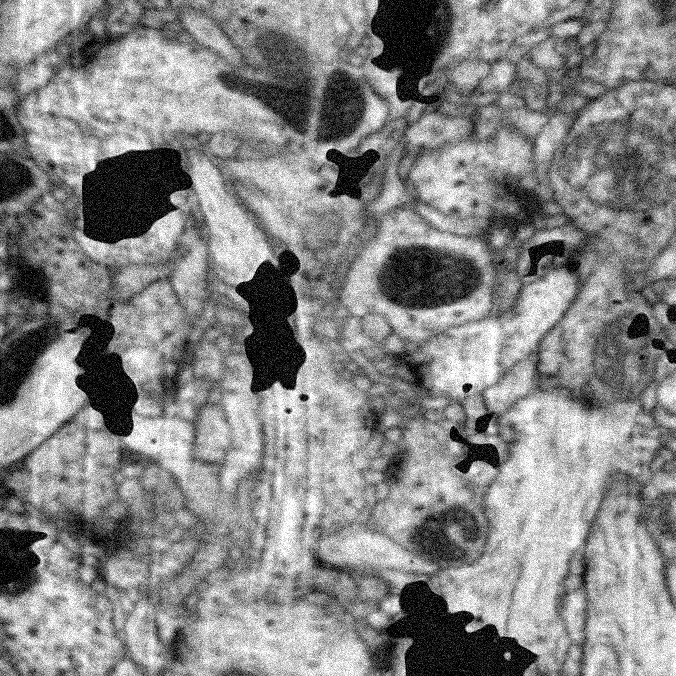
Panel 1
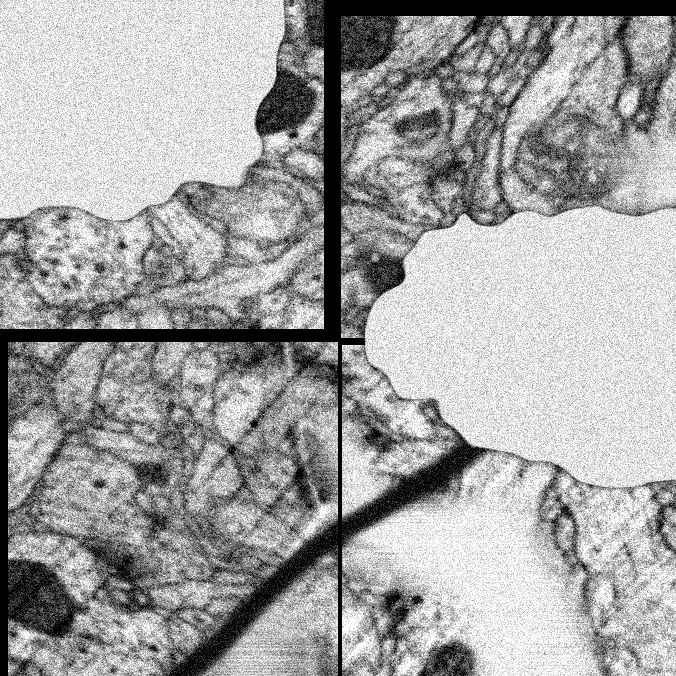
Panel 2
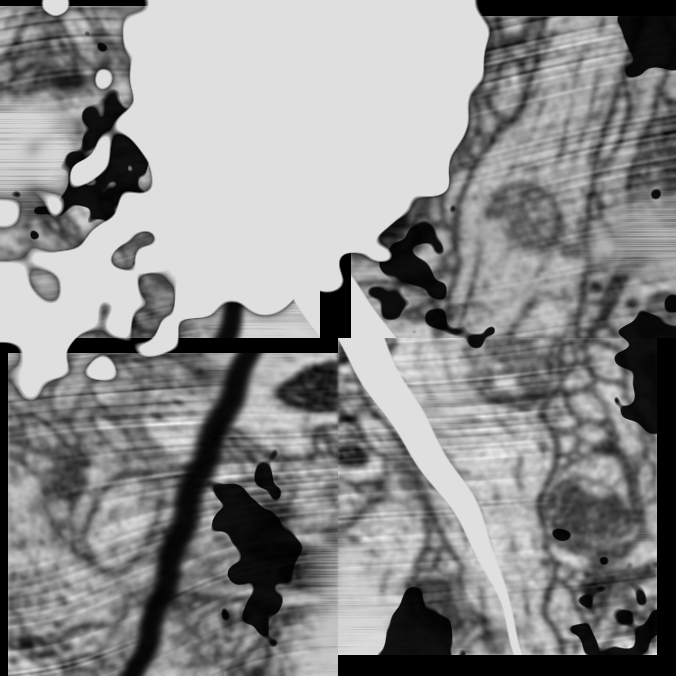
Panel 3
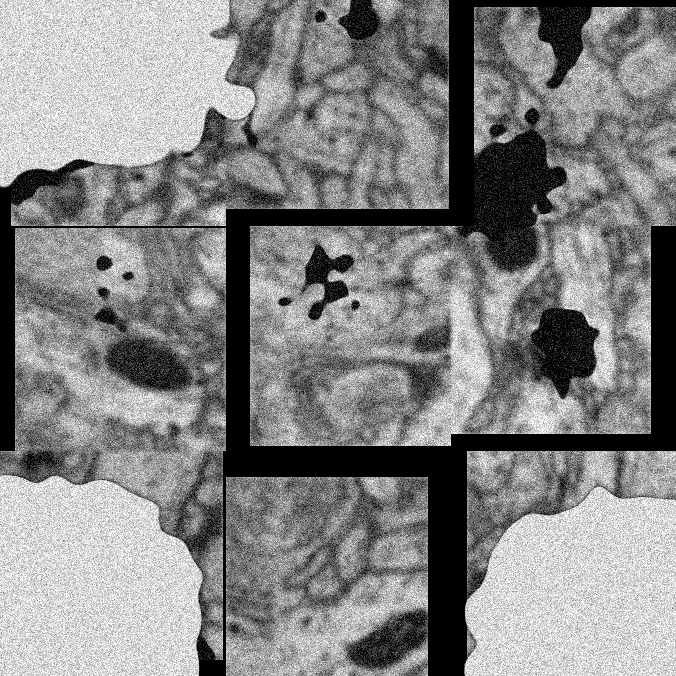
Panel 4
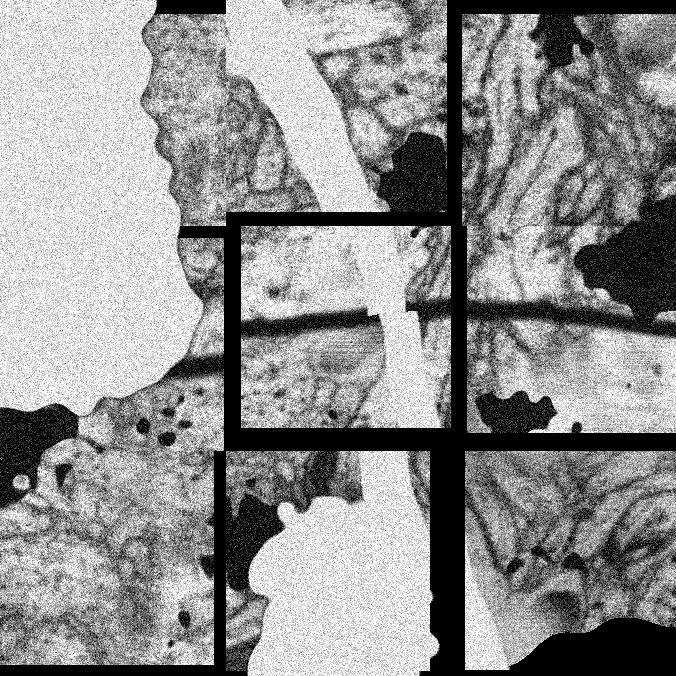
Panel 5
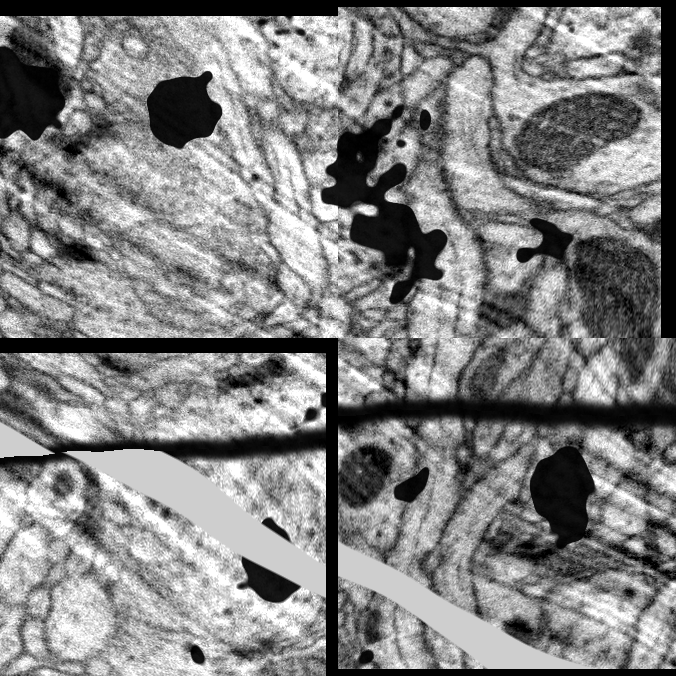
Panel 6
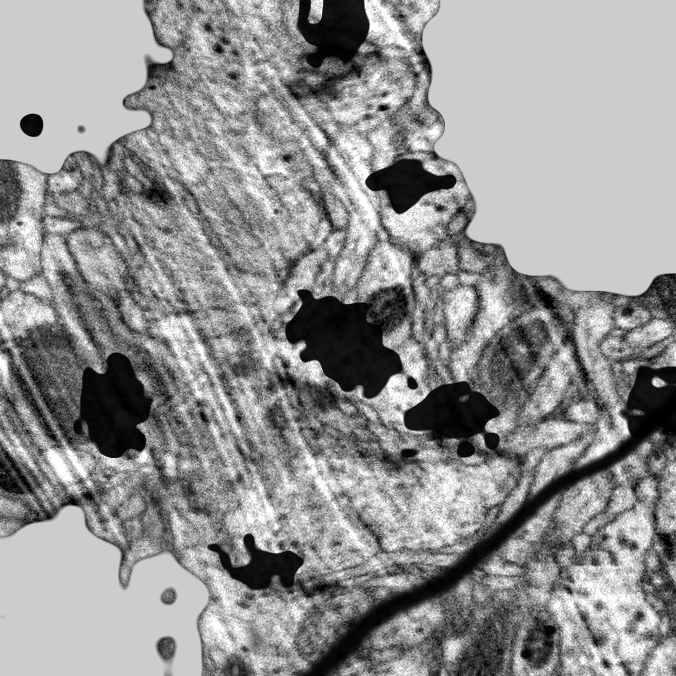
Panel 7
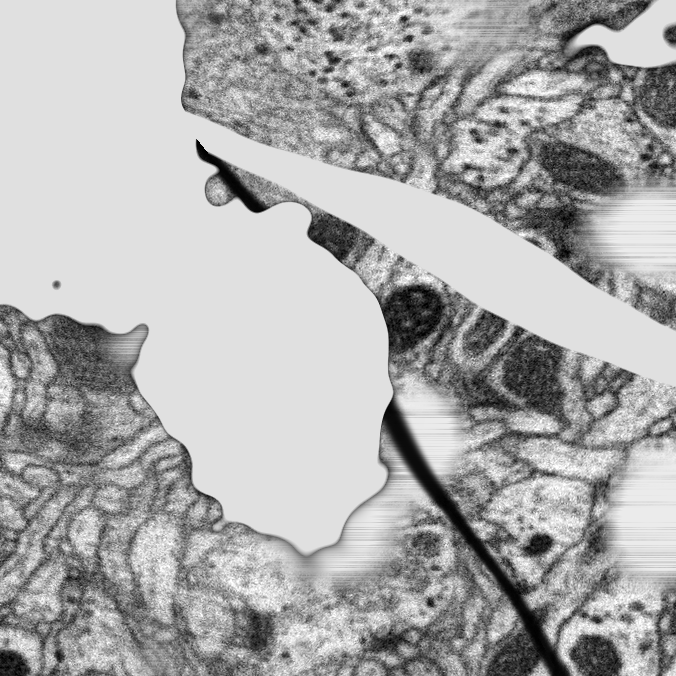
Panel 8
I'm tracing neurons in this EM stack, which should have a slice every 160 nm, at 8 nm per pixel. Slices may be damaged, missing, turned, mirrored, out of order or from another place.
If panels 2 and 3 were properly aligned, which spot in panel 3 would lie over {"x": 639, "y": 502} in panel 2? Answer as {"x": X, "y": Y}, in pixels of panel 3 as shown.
{"x": 538, "y": 567}

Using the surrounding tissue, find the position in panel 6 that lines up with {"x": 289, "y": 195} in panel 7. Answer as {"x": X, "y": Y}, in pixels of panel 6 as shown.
{"x": 237, "y": 251}

